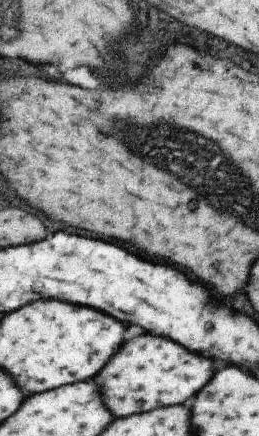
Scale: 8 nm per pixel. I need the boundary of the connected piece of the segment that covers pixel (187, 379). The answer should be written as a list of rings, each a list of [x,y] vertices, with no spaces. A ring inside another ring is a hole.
[[[142,334],[128,340],[102,370],[102,402],[114,418],[148,412],[156,406],[174,406],[192,398],[212,376],[212,360],[208,356],[192,354],[176,342],[152,334]],[[138,392],[138,406],[136,406]]]

